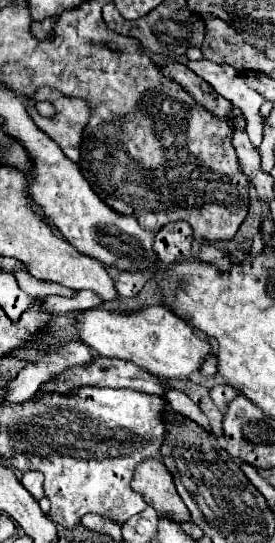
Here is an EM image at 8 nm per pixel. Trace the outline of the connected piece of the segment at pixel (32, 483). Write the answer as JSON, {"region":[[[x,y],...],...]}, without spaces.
{"region":[[[25,472],[21,478],[21,484],[35,500],[43,498],[43,476],[39,472]]]}

